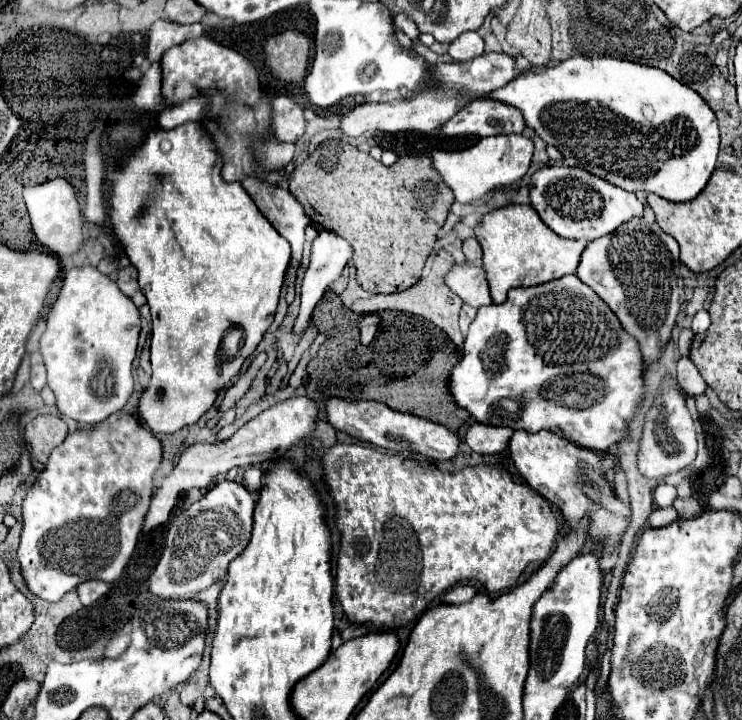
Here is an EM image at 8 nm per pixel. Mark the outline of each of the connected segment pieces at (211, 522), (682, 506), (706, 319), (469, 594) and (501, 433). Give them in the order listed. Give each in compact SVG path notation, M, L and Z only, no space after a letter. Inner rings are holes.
M222 481L200 501L190 505L190 509L172 517L166 533L164 555L150 577L150 591L158 597L194 599L196 593L208 589L218 581L218 577L224 581L228 565L250 543L254 507L256 503L244 485L236 481Z
M676 499L674 507L682 519L694 519L704 513L704 509L700 507L700 503L696 499Z
M702 309L702 311L698 311L698 315L694 315L694 319L692 319L692 331L694 331L694 333L704 333L708 327L710 327L710 315L708 315L706 309Z
M456 587L444 595L444 603L466 603L476 595L474 587Z
M474 423L468 427L464 441L482 455L496 455L502 453L508 447L508 441L512 437L512 429L508 427L494 427L494 425L480 425Z

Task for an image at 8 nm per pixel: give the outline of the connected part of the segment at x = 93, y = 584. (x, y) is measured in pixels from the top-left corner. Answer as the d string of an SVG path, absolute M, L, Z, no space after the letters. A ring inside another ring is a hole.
M92 579L92 581L84 581L78 585L78 597L82 601L84 607L90 607L92 603L96 603L100 597L104 597L110 591L110 583L100 581L100 579Z

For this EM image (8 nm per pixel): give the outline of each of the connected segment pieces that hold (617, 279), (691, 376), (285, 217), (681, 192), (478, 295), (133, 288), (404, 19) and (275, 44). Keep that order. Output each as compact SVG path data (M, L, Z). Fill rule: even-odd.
M634 217L604 239L588 243L576 271L580 281L592 287L618 315L624 329L638 339L646 367L656 361L666 347L680 311L676 283L678 269L680 259L676 239L668 237L656 221Z
M689 357L679 359L676 368L676 381L678 381L680 389L684 389L686 395L696 397L696 395L702 395L706 391L706 381L702 379L700 371L696 369L696 365Z
M256 177L244 179L242 187L252 197L260 213L274 225L274 229L290 241L292 245L292 265L286 270L285 276L296 276L298 265L302 260L302 243L304 229L310 223L302 205L292 197L292 193L284 187L272 187L266 181Z
M572 57L560 61L558 65L546 67L544 71L518 73L508 85L490 91L484 97L516 107L522 113L528 129L534 129L536 135L548 145L560 149L564 159L568 159L566 165L586 169L588 173L630 193L654 193L674 203L692 201L706 187L710 175L716 169L720 131L714 111L694 89L654 67L614 57Z
M454 265L446 275L446 285L450 285L450 289L456 291L456 295L460 295L466 305L472 305L476 309L492 305L486 271L480 265Z
M128 265L128 267L120 269L118 285L120 285L120 291L124 291L128 297L132 297L132 301L138 307L142 307L146 303L146 297L144 297L144 293L138 287L138 271L136 271L134 265Z
M396 15L394 17L394 25L398 27L398 29L402 29L412 41L416 41L418 39L418 35L420 35L420 31L418 31L418 27L416 27L416 23L408 17L408 15Z
M284 31L266 41L266 61L270 71L288 83L304 83L310 63L310 39L300 31Z

